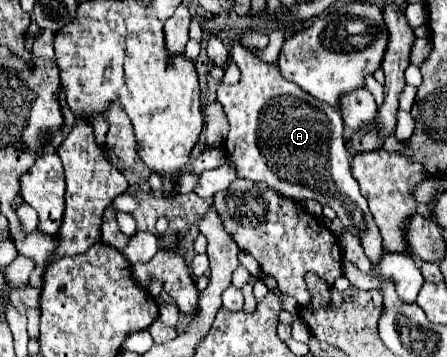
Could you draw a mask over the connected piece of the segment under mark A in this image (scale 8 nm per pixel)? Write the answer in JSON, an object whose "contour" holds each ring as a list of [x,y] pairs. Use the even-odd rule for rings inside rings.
{"contour":[[[238,43],[232,47],[232,59],[242,71],[242,77],[236,85],[220,85],[216,99],[224,105],[230,121],[224,151],[236,165],[238,177],[264,181],[270,189],[298,201],[314,199],[332,207],[342,225],[362,239],[370,261],[378,263],[378,257],[384,253],[382,237],[374,225],[368,201],[350,171],[352,157],[346,147],[340,111],[322,105],[322,101],[314,101],[298,85],[286,81],[276,65],[262,63],[250,49]]]}

